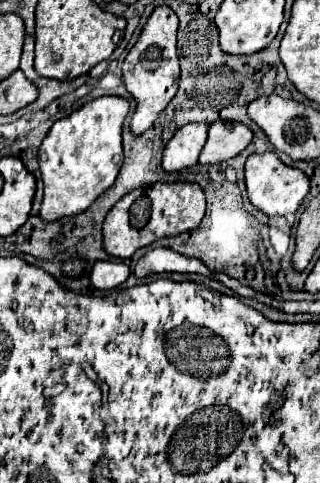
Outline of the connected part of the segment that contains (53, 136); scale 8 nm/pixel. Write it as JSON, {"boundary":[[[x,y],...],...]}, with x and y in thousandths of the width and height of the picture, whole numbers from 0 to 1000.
{"boundary":[[[319,199],[263,215],[231,236],[181,248],[131,290],[119,335],[138,373],[125,451],[169,460],[238,447],[319,406],[363,373],[381,344],[381,257],[406,215],[369,199]]]}

